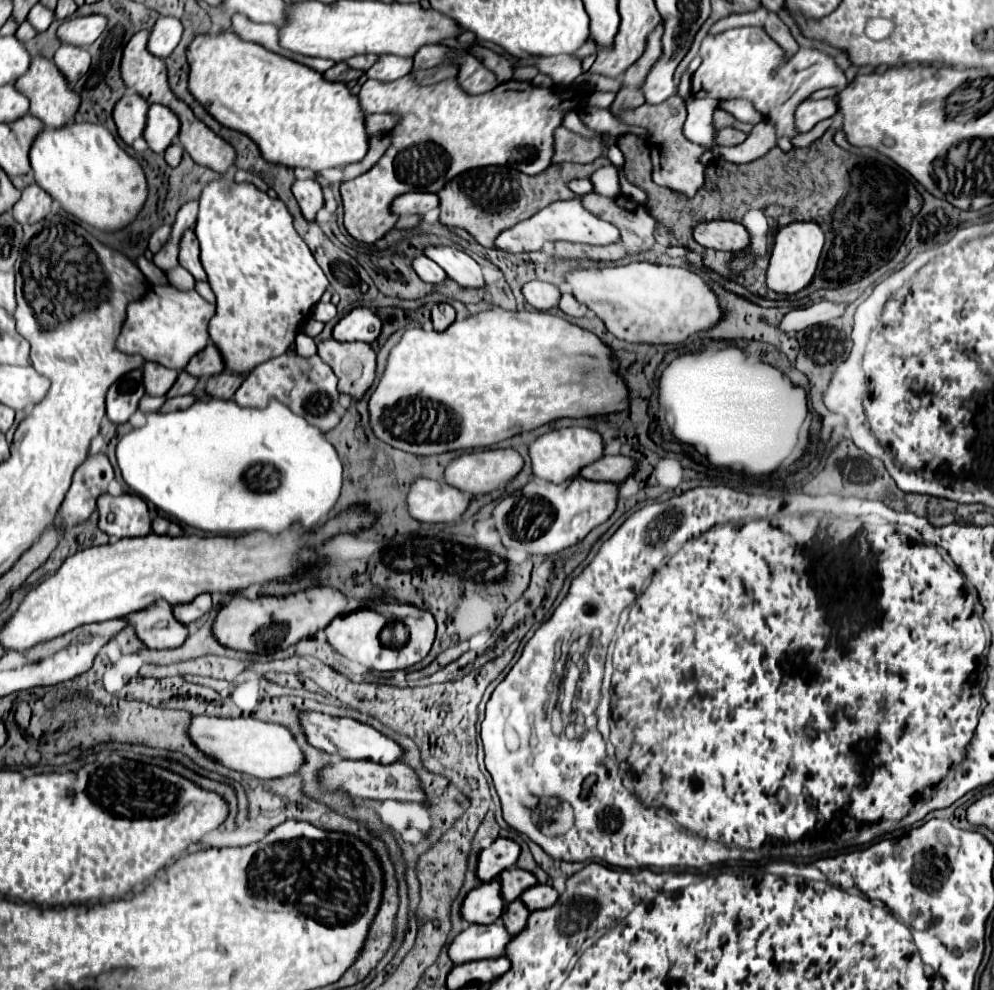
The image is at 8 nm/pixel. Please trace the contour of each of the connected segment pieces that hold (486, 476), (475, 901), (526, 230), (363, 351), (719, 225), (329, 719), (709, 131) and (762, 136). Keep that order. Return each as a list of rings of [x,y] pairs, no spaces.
[[[485,449],[475,453],[465,453],[457,459],[453,459],[445,469],[445,481],[459,491],[471,493],[471,495],[485,495],[491,491],[501,489],[505,483],[509,483],[519,471],[523,469],[523,457],[515,449]]]
[[[497,879],[489,883],[479,883],[467,893],[461,903],[461,917],[467,923],[489,925],[501,917],[505,901],[501,899],[501,885]]]
[[[581,197],[567,199],[567,201],[555,201],[549,207],[541,209],[533,217],[521,221],[519,225],[503,231],[495,239],[495,247],[505,251],[505,253],[531,253],[531,251],[541,251],[547,241],[569,241],[569,243],[583,243],[583,245],[611,245],[619,239],[617,227],[611,223],[605,223],[597,217],[593,217],[581,203]]]
[[[335,339],[321,341],[317,355],[339,377],[339,393],[347,393],[353,401],[361,401],[375,381],[375,351],[367,343],[339,343]]]
[[[707,221],[695,227],[695,241],[703,247],[741,253],[751,245],[749,231],[735,221]]]
[[[301,711],[299,725],[301,725],[309,745],[313,745],[315,749],[321,749],[329,755],[337,755],[341,759],[371,759],[375,763],[389,765],[389,763],[395,763],[403,753],[403,749],[395,741],[387,739],[373,727],[363,725],[349,717],[333,717],[333,715],[315,713],[315,711]]]
[[[689,97],[687,99],[687,121],[683,127],[685,137],[691,143],[697,143],[705,147],[707,151],[713,151],[717,147],[717,127],[713,125],[713,114],[719,101],[705,97]]]
[[[761,121],[753,127],[745,143],[737,147],[717,147],[713,155],[731,163],[751,163],[775,147],[777,135],[773,131],[775,129],[769,121]]]

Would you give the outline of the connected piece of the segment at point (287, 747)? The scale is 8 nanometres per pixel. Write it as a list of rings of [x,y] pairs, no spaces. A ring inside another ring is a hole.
[[[205,715],[193,717],[189,723],[189,739],[201,753],[205,753],[205,757],[213,759],[215,763],[261,779],[291,775],[303,763],[303,753],[285,727],[257,719],[221,719]]]

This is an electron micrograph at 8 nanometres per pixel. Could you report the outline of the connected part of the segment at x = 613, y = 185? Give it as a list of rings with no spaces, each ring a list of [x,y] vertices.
[[[601,167],[595,175],[593,175],[593,187],[599,195],[603,197],[609,197],[609,195],[619,195],[621,189],[619,189],[619,179],[617,179],[617,173],[615,169],[611,167]]]

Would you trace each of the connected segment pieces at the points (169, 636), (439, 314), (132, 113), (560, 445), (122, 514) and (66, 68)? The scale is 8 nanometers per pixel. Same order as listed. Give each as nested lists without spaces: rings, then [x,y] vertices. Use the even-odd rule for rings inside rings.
[[[159,599],[151,607],[129,613],[127,623],[147,649],[173,649],[185,641],[187,627],[173,617],[171,605]]]
[[[439,303],[431,311],[431,319],[433,319],[435,331],[445,331],[449,323],[455,321],[455,309],[449,303]]]
[[[127,91],[113,107],[113,121],[117,125],[119,137],[131,145],[135,139],[143,137],[145,129],[145,115],[147,115],[149,103],[137,95],[135,91]]]
[[[587,427],[557,429],[557,431],[537,437],[529,447],[529,455],[533,461],[535,477],[551,481],[551,483],[563,483],[579,475],[581,467],[587,467],[603,457],[603,439],[597,431],[591,431]]]
[[[103,493],[97,499],[97,511],[99,511],[99,529],[107,535],[115,537],[143,537],[151,531],[151,515],[147,509],[147,503],[133,493],[123,495],[109,495]],[[113,513],[115,519],[109,523],[107,515]]]
[[[61,45],[53,57],[53,63],[65,75],[67,81],[75,83],[79,81],[79,77],[83,77],[89,71],[91,57],[87,49],[79,49],[73,45]]]

